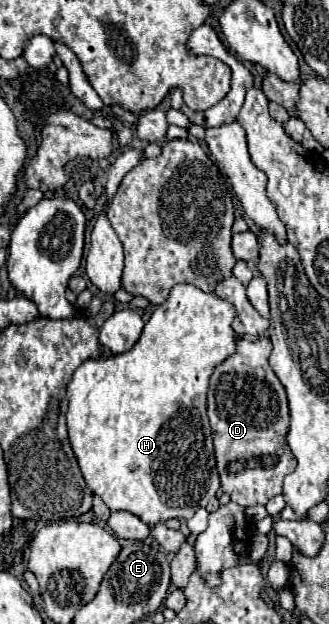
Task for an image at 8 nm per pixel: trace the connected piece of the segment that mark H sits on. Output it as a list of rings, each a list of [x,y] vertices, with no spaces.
[[[176,285],[170,291],[170,297],[156,307],[152,317],[146,321],[144,331],[136,345],[128,353],[112,355],[108,359],[88,359],[84,361],[72,375],[72,381],[68,383],[68,435],[70,443],[74,449],[74,455],[78,459],[78,465],[82,469],[82,475],[92,489],[94,495],[100,495],[102,501],[112,509],[112,511],[130,511],[136,517],[140,517],[144,523],[152,525],[152,521],[168,521],[172,517],[176,519],[188,519],[192,513],[196,513],[198,507],[206,507],[208,499],[216,495],[220,489],[220,479],[216,471],[216,459],[214,459],[214,449],[212,449],[212,433],[210,433],[210,423],[206,415],[206,393],[208,393],[208,381],[216,365],[220,365],[226,357],[230,357],[236,351],[236,333],[232,329],[236,309],[230,301],[220,299],[214,293],[204,293],[194,285]]]

